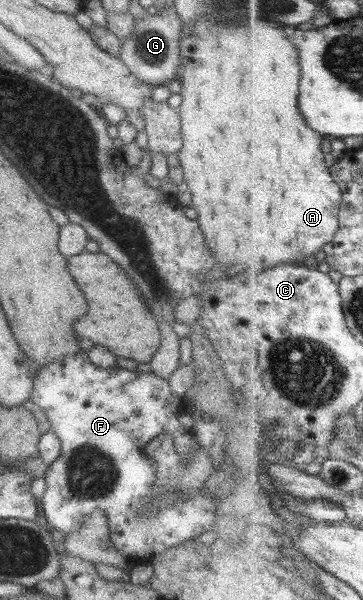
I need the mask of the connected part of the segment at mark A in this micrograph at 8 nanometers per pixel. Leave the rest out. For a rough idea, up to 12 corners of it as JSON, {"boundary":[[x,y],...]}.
{"boundary":[[181,28],[177,155],[218,266],[304,265],[343,189],[286,28]]}

